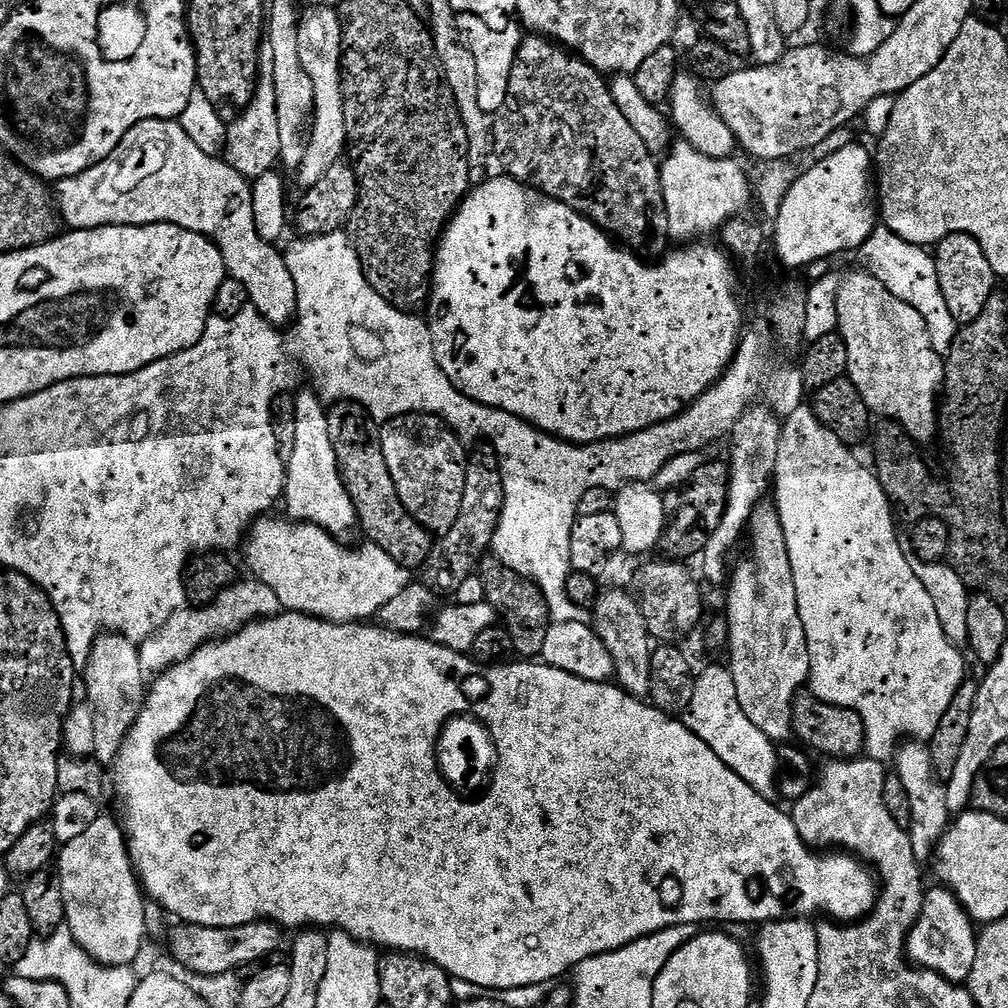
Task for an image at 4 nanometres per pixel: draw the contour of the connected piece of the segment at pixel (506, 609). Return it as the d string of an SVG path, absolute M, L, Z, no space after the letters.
M492 554L481 559L478 575L484 587L484 599L495 610L503 627L512 636L515 651L520 652L519 655L524 658L539 657L544 650L544 633L550 623L548 603L544 601L540 587L522 574L510 570L510 566L506 566Z

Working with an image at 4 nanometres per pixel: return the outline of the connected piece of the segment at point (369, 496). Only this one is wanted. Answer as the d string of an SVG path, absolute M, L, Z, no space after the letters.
M344 402L328 408L328 425L340 477L352 499L352 512L360 519L367 539L386 550L386 554L395 557L405 568L419 569L434 540L428 529L410 515L406 506L402 506L402 498L398 498L394 478L390 478L386 458L382 458L377 425L367 415Z

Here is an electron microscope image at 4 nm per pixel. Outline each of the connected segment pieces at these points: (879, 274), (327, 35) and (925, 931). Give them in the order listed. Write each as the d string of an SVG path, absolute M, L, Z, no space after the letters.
M877 226L864 241L862 255L868 263L865 264L867 271L876 276L878 282L890 290L890 294L902 298L902 302L914 306L914 310L922 314L930 330L934 350L941 354L947 353L956 341L958 325L950 314L950 306L946 306L946 298L942 298L942 286L938 286L938 270L933 253L927 247L902 239L889 228Z
M312 8L308 13L299 17L300 29L298 30L298 58L302 58L302 70L310 74L310 82L314 86L314 106L312 107L312 118L310 131L306 136L304 145L304 157L298 169L300 175L301 189L307 190L330 170L332 164L339 163L343 152L349 147L348 135L346 134L346 114L344 113L344 24L340 21L339 11L332 8Z
M929 887L924 893L924 905L920 917L908 930L906 956L913 965L929 972L936 972L951 984L963 985L976 961L978 932L968 911L947 887Z

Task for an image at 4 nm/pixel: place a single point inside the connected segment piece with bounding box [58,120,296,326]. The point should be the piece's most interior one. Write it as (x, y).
(156, 175)

